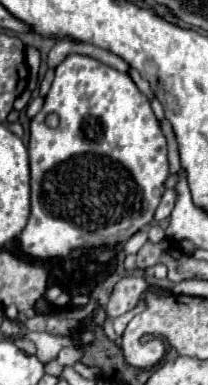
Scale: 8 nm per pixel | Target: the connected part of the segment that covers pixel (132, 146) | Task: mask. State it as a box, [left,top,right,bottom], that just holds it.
[20,55,168,259]

